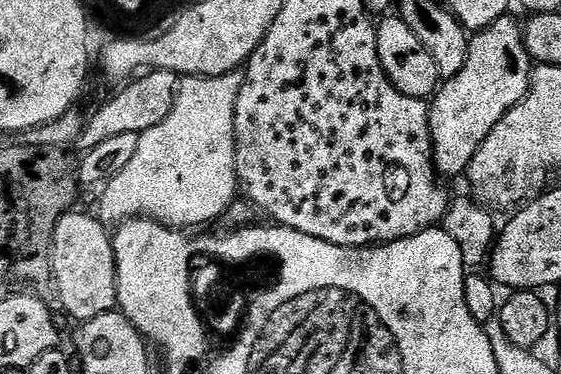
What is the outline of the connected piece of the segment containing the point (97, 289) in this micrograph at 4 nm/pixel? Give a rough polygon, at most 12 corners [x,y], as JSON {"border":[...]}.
{"border":[[63,214],[51,249],[54,294],[82,324],[119,305],[113,234]]}

